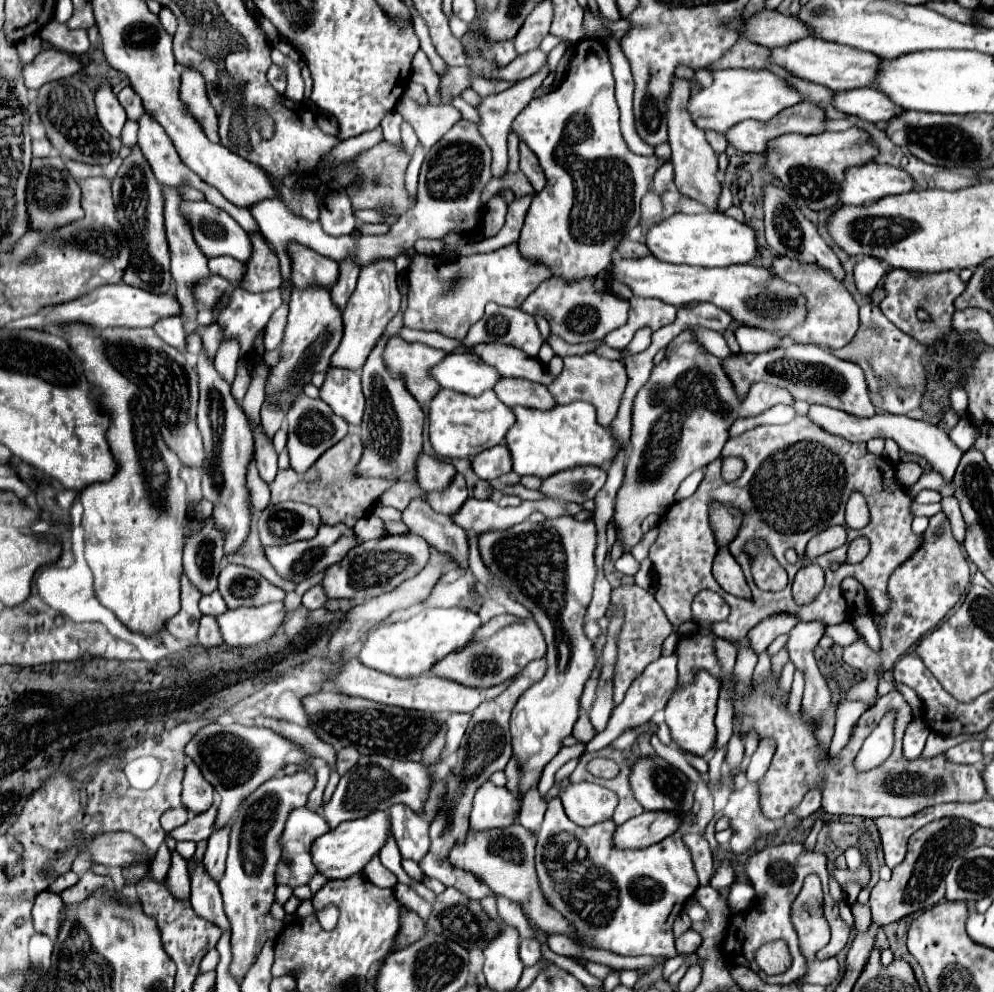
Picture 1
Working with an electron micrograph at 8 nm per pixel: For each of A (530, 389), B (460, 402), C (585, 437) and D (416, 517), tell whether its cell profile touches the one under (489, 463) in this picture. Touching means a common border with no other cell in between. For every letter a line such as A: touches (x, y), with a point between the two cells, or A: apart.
A: apart
B: touches (486, 449)
C: touches (509, 454)
D: apart

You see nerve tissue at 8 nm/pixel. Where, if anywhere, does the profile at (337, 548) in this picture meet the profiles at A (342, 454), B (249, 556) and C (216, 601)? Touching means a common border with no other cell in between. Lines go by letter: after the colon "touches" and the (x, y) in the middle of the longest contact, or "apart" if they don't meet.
A: touches (337, 523)
B: touches (275, 569)
C: apart

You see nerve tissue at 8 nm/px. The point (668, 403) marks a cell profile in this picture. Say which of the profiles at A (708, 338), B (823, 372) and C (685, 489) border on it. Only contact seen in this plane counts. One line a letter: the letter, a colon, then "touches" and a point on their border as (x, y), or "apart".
A: touches (704, 347)
B: touches (753, 383)
C: touches (684, 480)

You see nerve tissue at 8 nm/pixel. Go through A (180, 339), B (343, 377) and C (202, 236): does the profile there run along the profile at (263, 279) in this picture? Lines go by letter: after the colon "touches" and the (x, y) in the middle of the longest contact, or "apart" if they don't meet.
A: apart
B: apart
C: touches (251, 248)

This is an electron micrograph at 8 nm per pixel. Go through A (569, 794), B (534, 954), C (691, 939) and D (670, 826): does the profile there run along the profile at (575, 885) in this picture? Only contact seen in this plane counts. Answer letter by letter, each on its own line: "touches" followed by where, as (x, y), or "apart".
A: touches (573, 821)
B: apart
C: touches (678, 951)
D: touches (637, 849)

